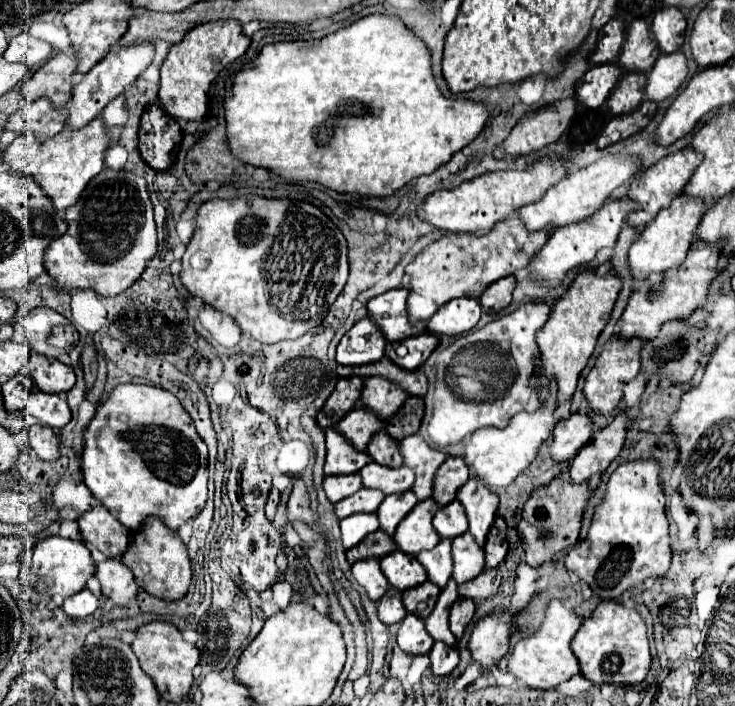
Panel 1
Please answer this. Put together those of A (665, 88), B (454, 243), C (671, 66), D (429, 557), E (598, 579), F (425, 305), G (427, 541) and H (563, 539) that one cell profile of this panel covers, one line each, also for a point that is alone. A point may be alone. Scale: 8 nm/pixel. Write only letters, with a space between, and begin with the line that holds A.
A C
B F
D
E
G
H

